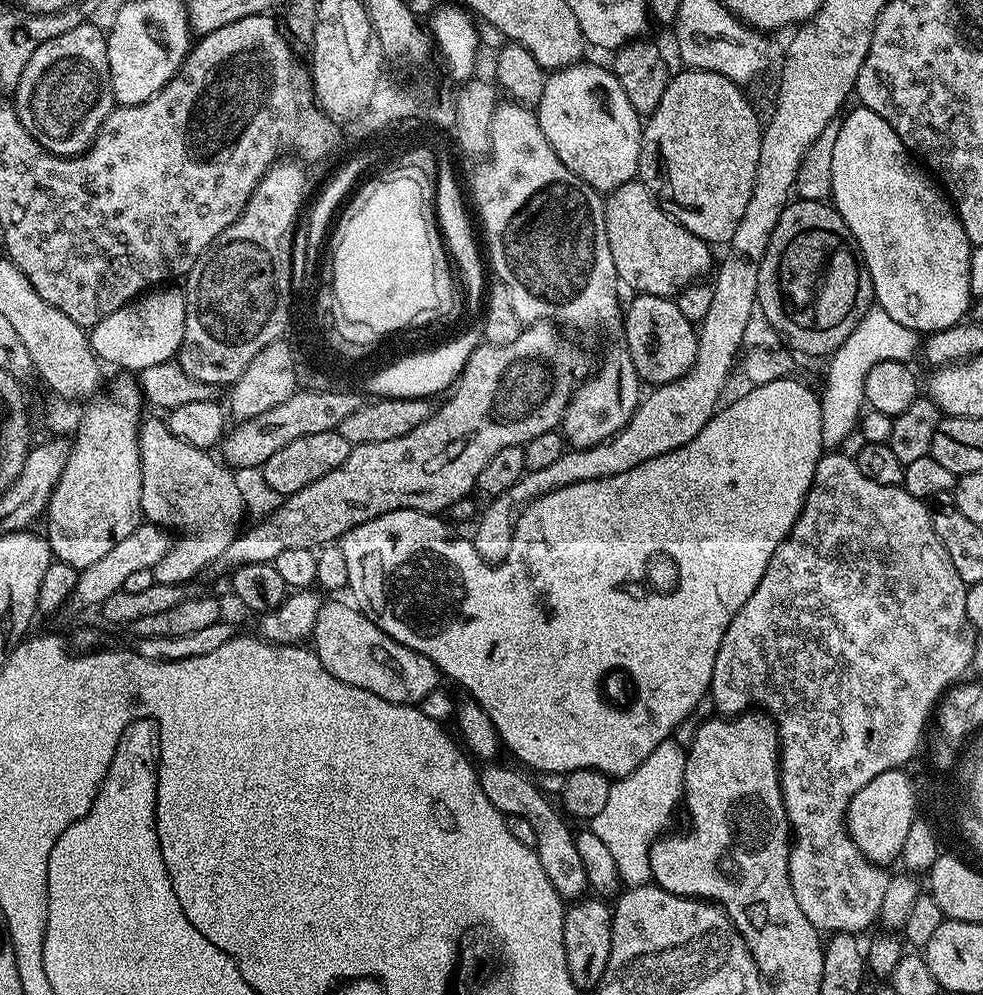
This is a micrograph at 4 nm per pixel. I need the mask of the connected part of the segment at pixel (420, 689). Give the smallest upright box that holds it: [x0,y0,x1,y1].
[312,600,440,705]

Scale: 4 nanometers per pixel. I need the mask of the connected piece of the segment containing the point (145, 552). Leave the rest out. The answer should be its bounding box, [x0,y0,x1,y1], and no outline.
[70,522,173,612]

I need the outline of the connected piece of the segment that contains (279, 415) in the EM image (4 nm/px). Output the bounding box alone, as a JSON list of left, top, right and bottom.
[223,390,362,469]

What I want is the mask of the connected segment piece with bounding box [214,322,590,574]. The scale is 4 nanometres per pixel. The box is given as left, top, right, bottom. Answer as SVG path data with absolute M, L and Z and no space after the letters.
M541 322L525 327L518 334L518 338L514 338L514 342L506 342L506 346L481 344L471 354L454 387L447 393L446 398L448 398L448 401L445 404L441 403L433 416L426 418L426 422L422 422L422 426L414 426L414 430L410 430L410 434L402 434L402 438L390 438L390 442L370 442L369 444L357 444L352 447L346 462L342 462L342 466L338 466L338 470L330 470L330 474L322 474L322 478L318 478L318 482L310 482L310 486L298 490L293 496L283 497L279 501L280 505L265 520L260 521L246 532L241 531L237 534L234 542L230 542L230 546L226 546L224 553L216 560L215 571L218 570L228 574L231 573L232 569L241 568L247 564L271 564L276 561L278 554L282 554L286 550L319 549L325 544L339 541L341 536L345 536L347 532L354 530L354 526L362 526L362 522L370 522L390 510L413 508L425 514L440 514L443 513L443 508L444 511L451 509L454 502L465 499L475 489L478 473L486 467L486 462L490 462L490 458L494 458L494 454L498 454L498 450L506 450L506 446L522 446L526 442L530 442L530 438L538 438L538 434L555 432L561 427L564 411L567 410L577 387L588 379L590 368L588 369L587 354L580 352L578 345L567 344L556 332L559 332L557 325L551 322Z

